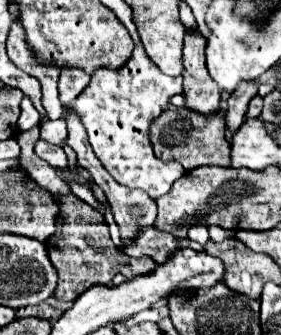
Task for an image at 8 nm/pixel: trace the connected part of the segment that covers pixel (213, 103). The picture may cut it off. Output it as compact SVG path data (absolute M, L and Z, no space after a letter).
M188 31L184 39L184 107L214 115L220 111L220 87L212 83L204 63L206 39L198 31Z

